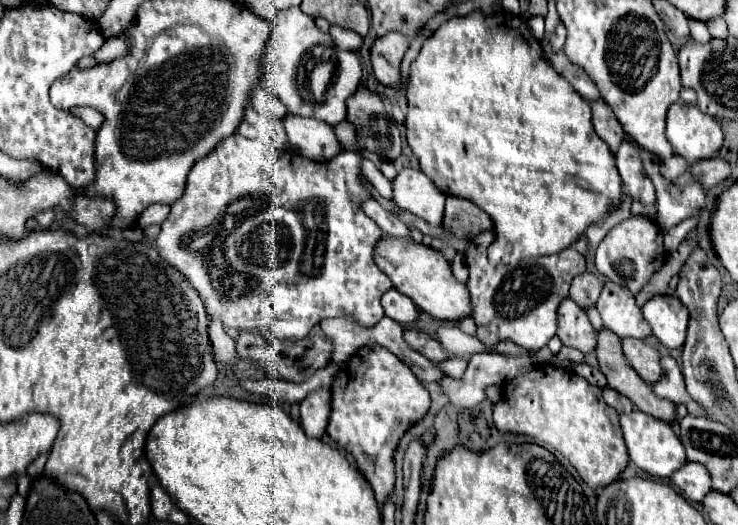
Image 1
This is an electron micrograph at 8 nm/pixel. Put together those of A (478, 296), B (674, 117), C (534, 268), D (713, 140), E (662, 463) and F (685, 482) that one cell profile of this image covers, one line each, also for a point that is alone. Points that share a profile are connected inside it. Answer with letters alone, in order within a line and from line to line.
A C
B D
E
F

